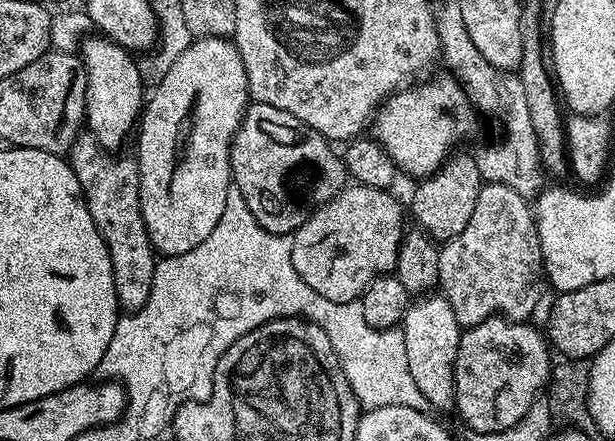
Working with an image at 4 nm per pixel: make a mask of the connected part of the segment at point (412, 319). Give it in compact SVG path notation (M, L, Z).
M423 294L416 302L408 303L407 312L403 316L402 329L405 334L405 358L409 358L409 374L413 374L413 382L417 382L417 390L424 395L426 403L435 408L455 408L455 359L459 349L461 329L457 316L453 314L453 306L441 294Z

